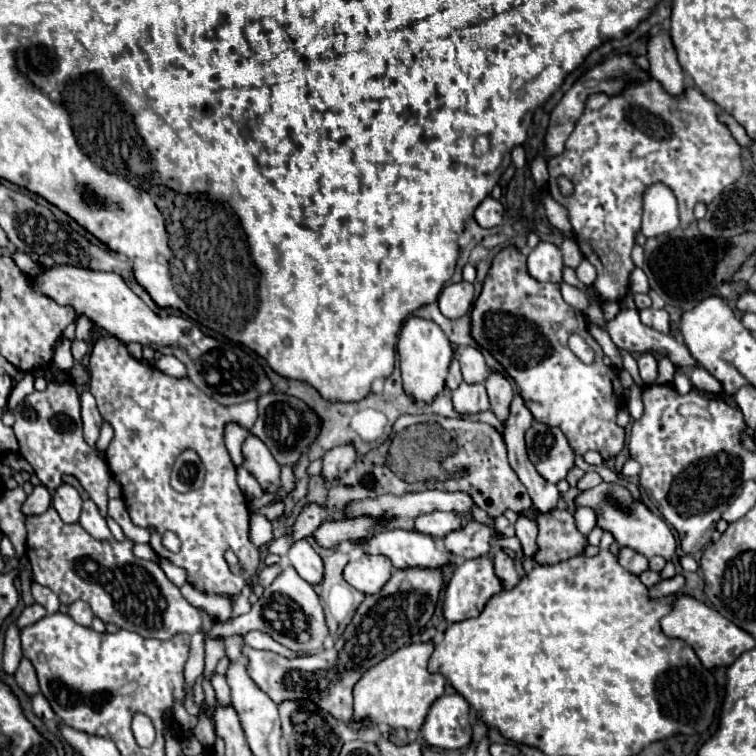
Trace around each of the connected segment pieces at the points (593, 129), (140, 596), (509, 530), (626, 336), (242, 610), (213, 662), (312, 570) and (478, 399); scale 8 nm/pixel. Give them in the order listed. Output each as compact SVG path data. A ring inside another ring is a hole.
M657 80L645 84L631 84L619 96L593 94L587 100L585 114L579 118L573 134L565 142L565 150L559 156L549 158L549 192L569 212L575 240L583 256L595 266L595 288L601 300L619 302L629 290L629 274L635 268L631 250L635 246L635 234L641 228L641 196L649 184L667 184L679 202L681 226L693 222L693 208L697 202L709 204L719 196L725 186L731 186L743 174L741 146L731 136L729 128L715 116L715 104L707 100L697 88L687 88L683 96L669 96ZM565 174L573 182L573 194L563 196L557 186L557 176Z
M53 506L41 516L29 516L25 524L27 524L27 558L33 566L33 578L39 584L51 588L59 596L61 604L69 606L75 600L83 600L91 606L93 614L101 618L105 624L115 624L121 630L137 632L143 638L169 640L175 634L191 636L203 632L203 620L199 612L191 604L185 604L185 600L181 600L179 588L167 580L165 572L159 568L157 562L141 560L133 554L133 542L129 538L125 538L123 542L117 540L99 542L93 536L89 536L77 522L65 524Z
M497 516L497 518L493 518L493 530L497 532L497 534L501 534L501 536L505 536L505 538L511 538L511 536L515 536L515 528L513 528L513 524L505 518L505 516Z
M621 306L619 314L613 320L609 320L609 336L619 348L631 354L661 352L669 356L675 366L681 368L699 366L683 342L669 334L661 334L655 328L645 326L639 320L639 312L635 308Z
M251 582L247 584L247 588L243 590L243 594L241 594L241 598L233 604L233 616L231 618L237 618L237 616L241 616L241 614L247 614L249 612L249 608L251 608L251 604L249 604L249 600L247 600L247 596L251 594Z
M207 638L207 642L205 642L205 670L203 670L205 680L211 680L215 676L215 666L217 666L219 658L223 658L223 656L225 656L223 640Z
M299 540L297 544L293 544L287 558L291 566L297 570L297 574L309 584L319 584L323 580L325 576L323 560L307 540Z
M461 384L457 392L453 392L453 408L457 414L477 414L489 410L489 400L483 384Z

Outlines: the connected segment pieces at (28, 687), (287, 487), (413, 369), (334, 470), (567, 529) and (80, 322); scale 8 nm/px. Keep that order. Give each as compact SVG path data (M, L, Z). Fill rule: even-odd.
M27 658L21 660L21 664L19 664L17 672L15 672L15 678L17 678L19 686L21 686L29 696L35 696L35 694L39 692L39 684L37 684L35 668L33 668L33 664L31 664Z
M289 466L281 468L281 492L289 494L293 490L293 472Z
M411 316L405 320L405 324L401 328L397 352L399 352L405 394L415 402L431 404L445 390L445 378L449 372L449 364L453 360L451 342L445 338L443 330L435 322L419 318L419 316Z
M337 446L337 448L329 450L323 456L323 470L321 470L323 480L331 482L331 480L341 478L353 466L355 458L357 458L357 454L355 454L353 446Z
M551 510L549 514L537 514L539 524L537 552L533 560L537 564L557 564L575 556L581 556L587 538L581 536L573 524L573 514L567 510Z
M79 316L77 318L77 334L75 334L77 340L83 340L83 342L93 342L93 322L87 318L87 316Z

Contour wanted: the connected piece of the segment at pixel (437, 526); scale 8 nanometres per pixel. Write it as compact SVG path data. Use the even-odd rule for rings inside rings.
M431 512L425 516L419 516L415 520L417 532L429 534L433 538L443 538L445 534L459 530L463 518L457 512Z

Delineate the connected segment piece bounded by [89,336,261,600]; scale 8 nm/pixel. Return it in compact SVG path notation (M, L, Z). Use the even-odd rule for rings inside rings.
M99 336L93 346L91 346L91 356L89 356L89 392L95 396L97 406L105 422L113 426L113 440L105 452L107 466L111 470L113 480L121 486L123 502L127 506L127 512L133 520L133 524L141 528L153 526L155 532L151 532L151 548L157 552L157 556L171 560L175 566L187 570L187 582L197 588L199 592L205 594L219 594L225 598L237 598L247 584L249 578L257 574L257 568L261 564L261 558L257 556L259 550L253 546L249 540L249 508L245 502L245 494L239 490L237 480L235 480L235 466L229 458L229 452L223 442L223 430L227 424L237 422L243 428L251 428L257 420L257 404L253 400L233 404L233 406L221 406L217 400L201 392L189 378L173 378L157 370L155 366L143 364L135 360L129 352L127 346L117 340L115 336ZM183 450L195 450L207 470L205 484L187 494L179 494L177 490L171 488L169 484L169 474L171 466L175 464L175 458ZM161 530L173 530L179 540L181 540L181 552L171 554L169 550L163 548L161 544ZM233 550L235 556L241 560L245 566L243 576L231 574L227 562L225 562L225 552Z

